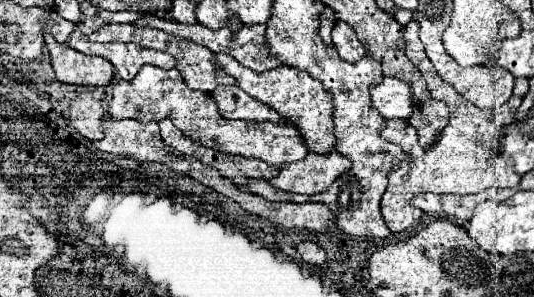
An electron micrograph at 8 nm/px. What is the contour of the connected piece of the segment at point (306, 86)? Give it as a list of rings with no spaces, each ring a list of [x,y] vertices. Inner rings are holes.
[[[219,53],[219,55],[215,55],[215,59],[217,59],[217,65],[221,69],[225,69],[225,73],[229,73],[237,79],[237,85],[245,93],[249,93],[257,101],[263,101],[265,105],[277,109],[277,113],[281,113],[281,117],[285,117],[287,123],[295,125],[313,153],[327,155],[329,151],[335,149],[337,139],[333,135],[333,119],[331,119],[333,117],[333,95],[323,89],[321,81],[313,79],[309,73],[305,73],[301,69],[293,69],[287,65],[265,71],[265,73],[255,73],[243,65],[239,65],[233,57]]]

